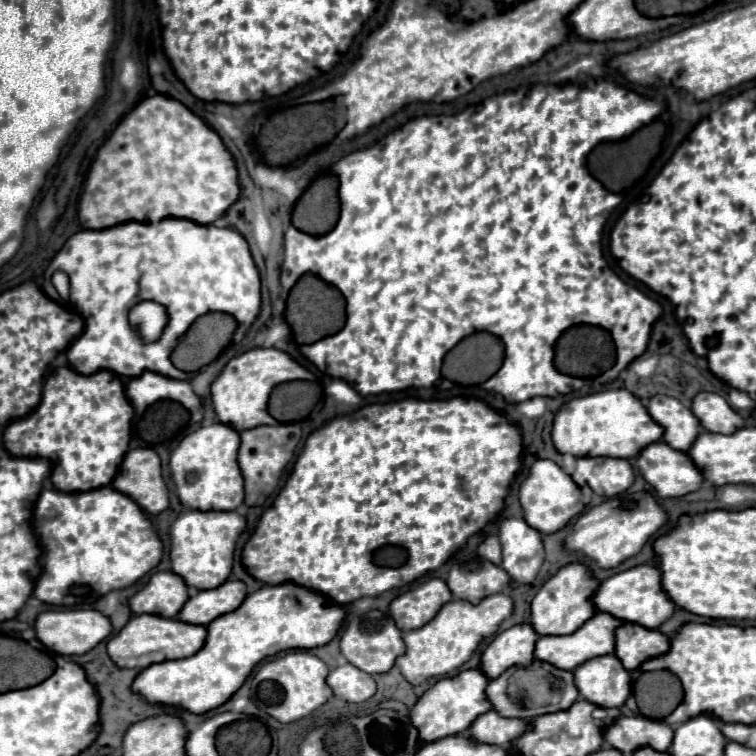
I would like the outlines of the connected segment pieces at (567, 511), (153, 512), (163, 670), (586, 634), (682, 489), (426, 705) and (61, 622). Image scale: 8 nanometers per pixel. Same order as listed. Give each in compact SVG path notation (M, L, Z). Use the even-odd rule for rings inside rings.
M535 460L531 464L527 478L519 486L519 502L525 522L529 522L529 526L543 534L553 534L561 530L573 516L581 514L587 504L583 498L583 490L553 460Z
M151 448L129 450L111 486L133 498L147 516L157 516L169 504L167 486L161 478L161 460Z
M295 584L263 586L249 594L237 610L215 618L207 626L207 640L197 654L141 670L131 690L151 704L181 706L191 714L205 714L225 704L261 660L283 650L311 650L333 640L343 616L343 606L327 604L327 600L313 590Z
M597 612L593 618L589 618L579 630L567 636L541 636L535 644L535 658L549 662L561 670L575 670L579 664L583 664L589 658L605 656L613 652L613 630L623 624L621 620L613 618L611 614Z
M653 442L645 446L635 458L633 466L661 498L685 496L695 492L703 482L701 470L689 462L689 456L669 448L665 442Z
M465 670L453 678L441 678L427 692L419 696L415 706L409 710L409 718L413 726L417 726L421 742L435 742L447 736L455 736L465 732L471 722L491 710L489 700L485 698L485 686L489 678L481 670Z
M47 610L41 612L35 620L35 636L37 640L47 646L51 652L61 656L85 654L95 644L105 640L111 634L109 618L97 610Z

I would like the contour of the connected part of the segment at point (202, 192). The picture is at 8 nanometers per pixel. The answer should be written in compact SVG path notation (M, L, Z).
M155 94L141 100L99 148L79 200L79 224L89 230L103 230L129 220L159 222L163 218L185 218L197 224L211 224L237 200L237 196L237 168L217 132L181 102Z

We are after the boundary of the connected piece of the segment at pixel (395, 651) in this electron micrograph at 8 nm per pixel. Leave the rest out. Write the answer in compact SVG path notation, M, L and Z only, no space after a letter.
M371 610L367 614L359 614L353 616L341 636L341 654L359 670L367 672L367 674L381 674L381 672L389 672L395 664L395 658L401 656L405 652L405 644L401 640L401 632L397 630L393 618L389 618L389 614L379 612L379 610Z

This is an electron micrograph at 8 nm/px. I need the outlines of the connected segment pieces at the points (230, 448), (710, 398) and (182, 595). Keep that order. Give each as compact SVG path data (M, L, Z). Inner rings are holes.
M221 422L201 426L187 434L169 458L169 470L177 486L179 502L195 510L235 510L241 506L243 478L237 466L237 448L239 434Z
M699 392L691 402L691 410L707 432L733 434L743 426L743 418L731 410L723 396L713 392Z
M155 572L143 590L129 598L129 608L133 614L157 614L163 618L175 618L187 598L187 586L177 574Z

